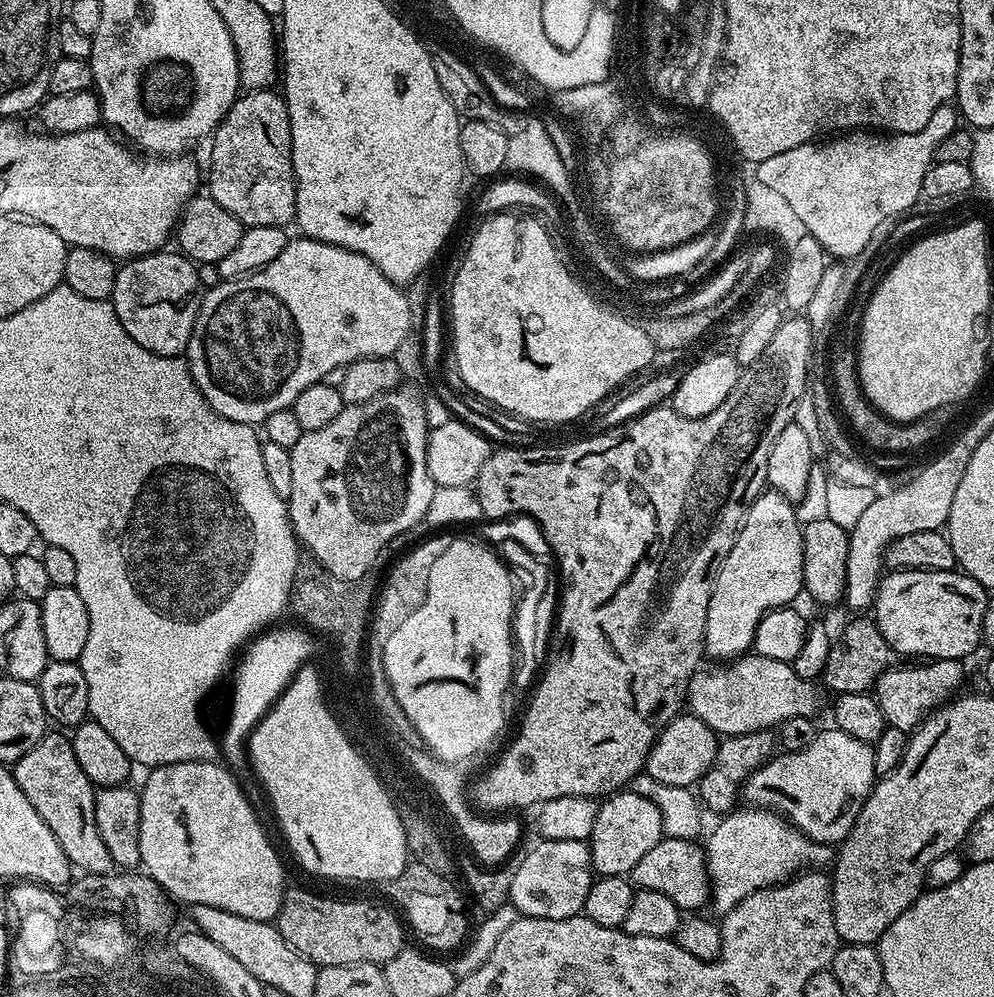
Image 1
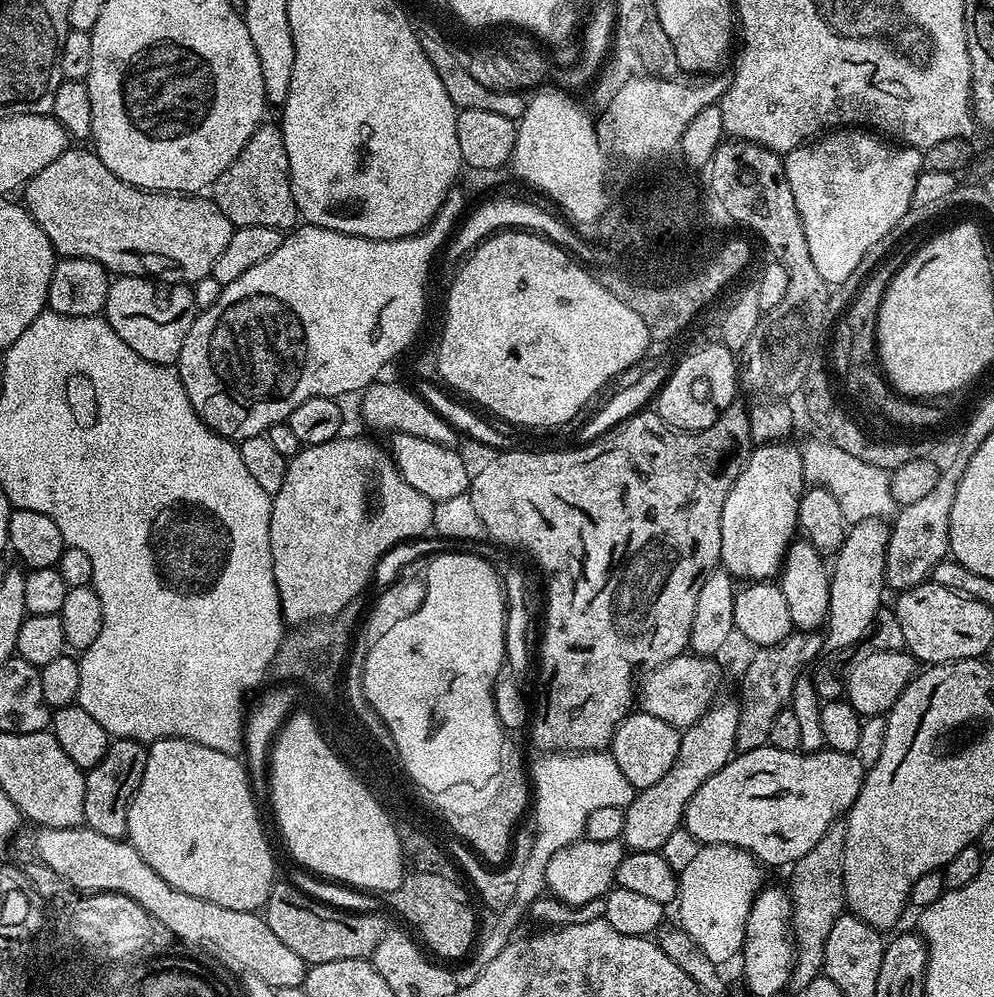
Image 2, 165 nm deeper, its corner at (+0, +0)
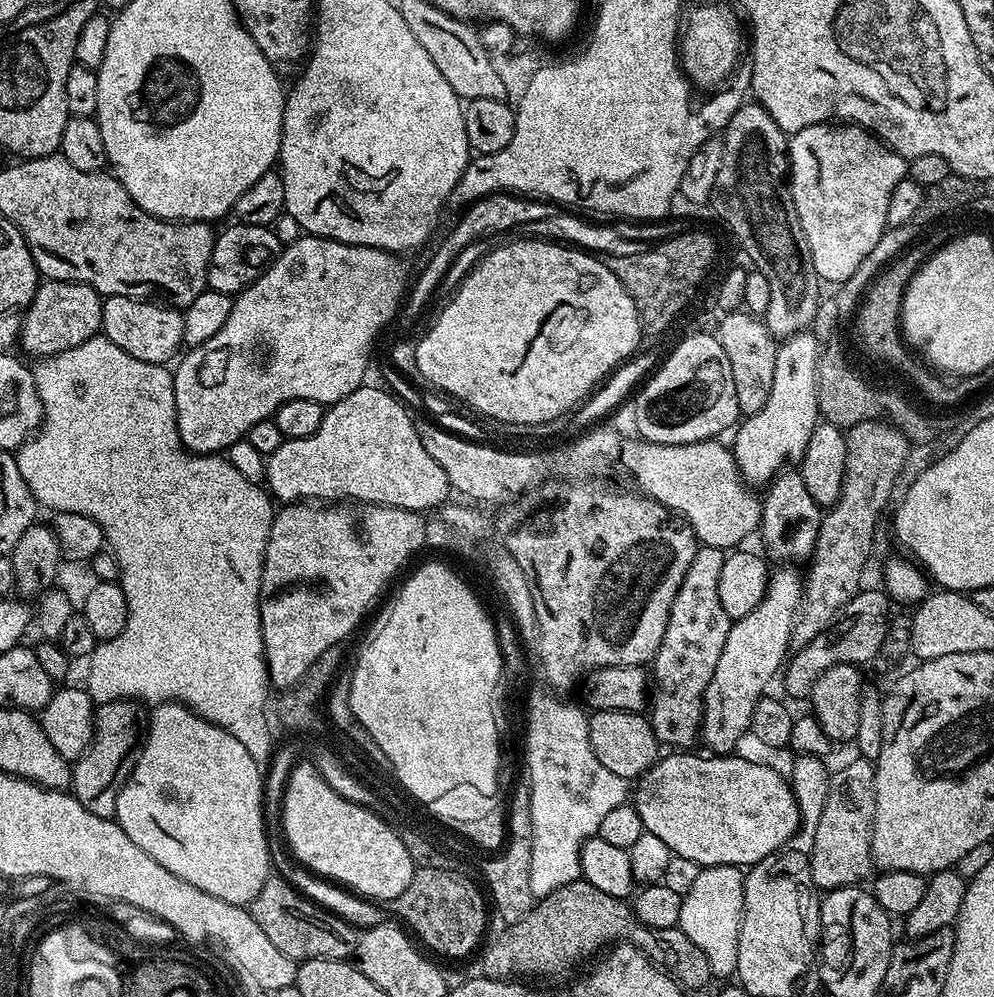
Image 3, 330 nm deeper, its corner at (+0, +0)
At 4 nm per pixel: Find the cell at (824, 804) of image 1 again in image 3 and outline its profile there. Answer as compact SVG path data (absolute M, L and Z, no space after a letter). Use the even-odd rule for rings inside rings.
M676 750L661 755L634 784L634 803L645 832L654 834L654 838L662 838L673 857L680 859L681 856L695 866L751 866L783 849L800 830L800 810L792 785L770 765L737 754L708 754L705 757L692 754L688 750Z

